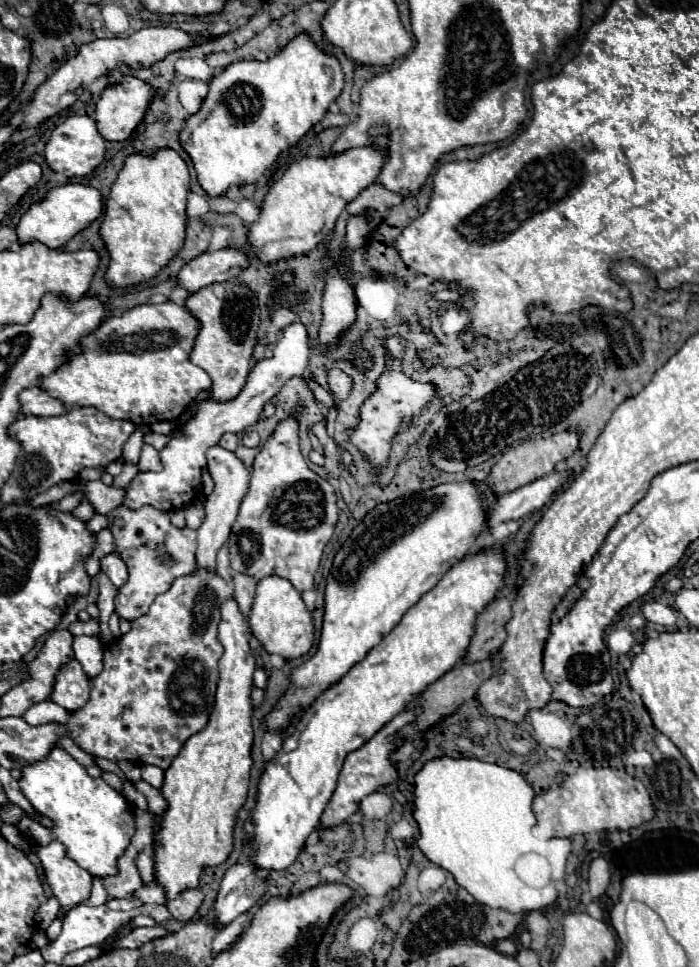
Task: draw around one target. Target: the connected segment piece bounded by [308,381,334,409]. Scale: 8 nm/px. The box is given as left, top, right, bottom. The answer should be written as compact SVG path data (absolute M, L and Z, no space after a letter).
M315 381L308 382L308 388L313 391L315 398L320 401L328 409L334 406L334 401L328 390L316 383Z

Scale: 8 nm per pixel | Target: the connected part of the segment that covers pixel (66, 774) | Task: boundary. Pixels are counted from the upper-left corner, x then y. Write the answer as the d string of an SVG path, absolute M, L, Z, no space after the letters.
M55 746L47 754L47 760L39 760L39 764L29 764L21 770L21 774L21 792L41 816L53 822L53 826L47 828L23 818L17 824L23 838L35 840L35 844L39 846L49 844L51 840L59 840L67 848L67 858L75 860L81 868L91 872L91 876L105 878L117 874L117 858L125 852L135 832L133 808L123 798L123 794L119 794L101 778L89 776L85 766L81 766L59 746Z

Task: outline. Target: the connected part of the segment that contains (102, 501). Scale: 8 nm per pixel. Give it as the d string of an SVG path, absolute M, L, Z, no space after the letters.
M101 480L81 482L79 492L85 494L85 500L95 508L97 514L109 514L113 508L123 504L123 488L105 486Z

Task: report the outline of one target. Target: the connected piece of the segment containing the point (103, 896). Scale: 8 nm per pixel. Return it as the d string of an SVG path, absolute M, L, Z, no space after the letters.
M95 878L93 880L95 884L93 884L93 892L91 892L91 896L83 902L83 904L91 904L91 906L101 906L101 904L105 904L107 902L107 892L105 892L105 888L103 888L103 882L99 880L99 878Z

